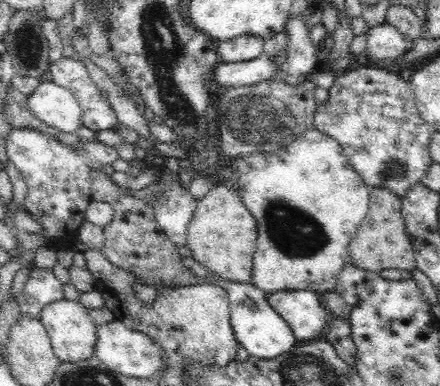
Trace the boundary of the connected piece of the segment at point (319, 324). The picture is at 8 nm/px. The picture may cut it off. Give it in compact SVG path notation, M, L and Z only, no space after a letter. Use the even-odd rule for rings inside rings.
M306 289L265 294L267 302L287 321L298 343L326 332L328 319L316 292Z

